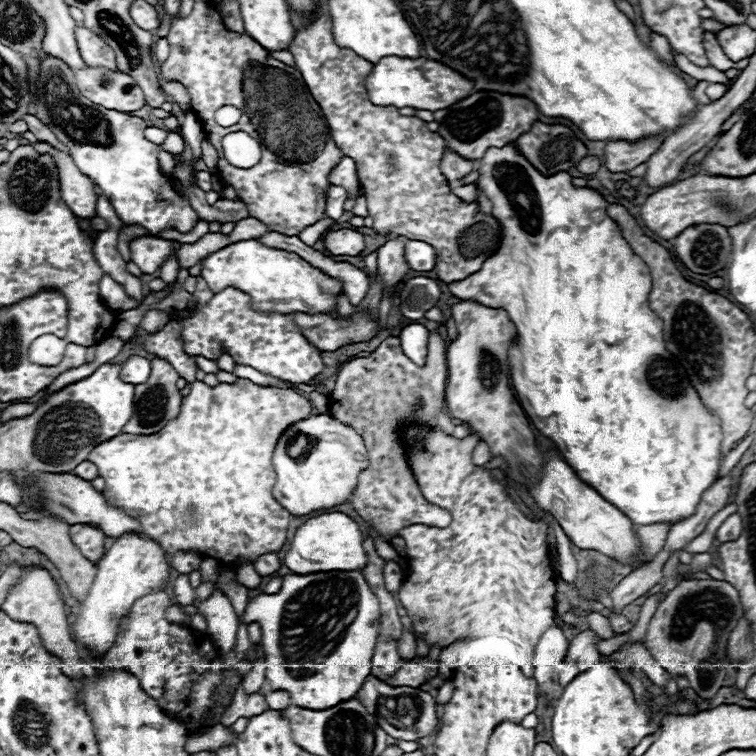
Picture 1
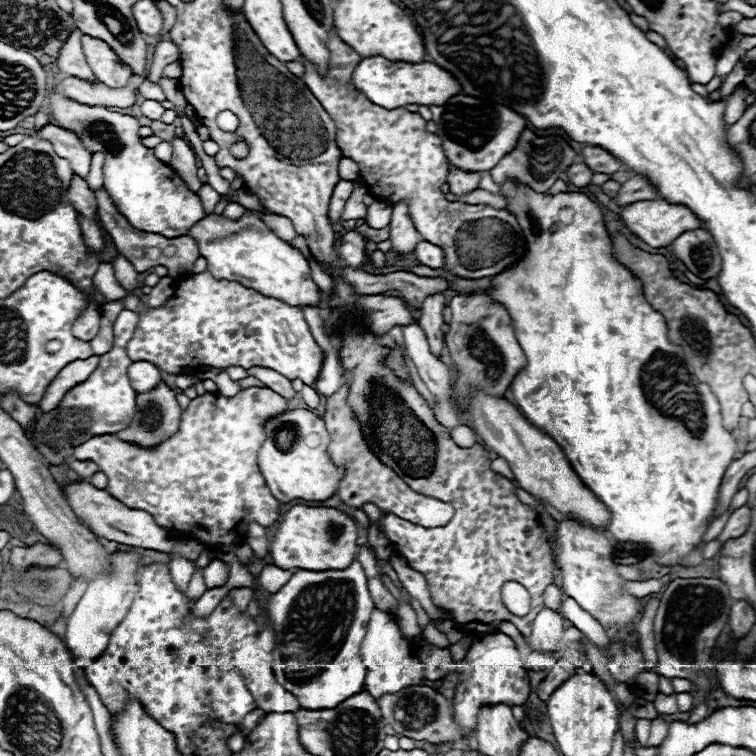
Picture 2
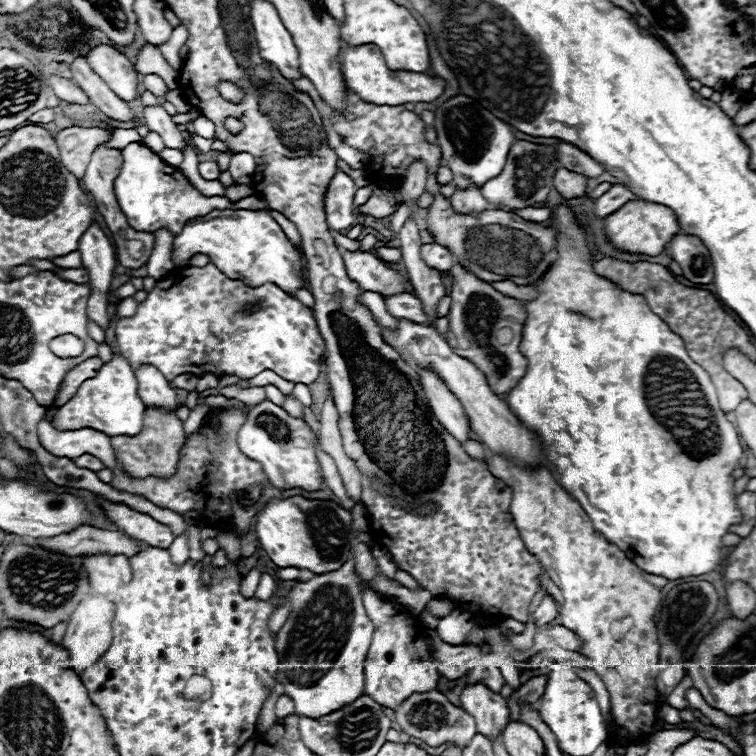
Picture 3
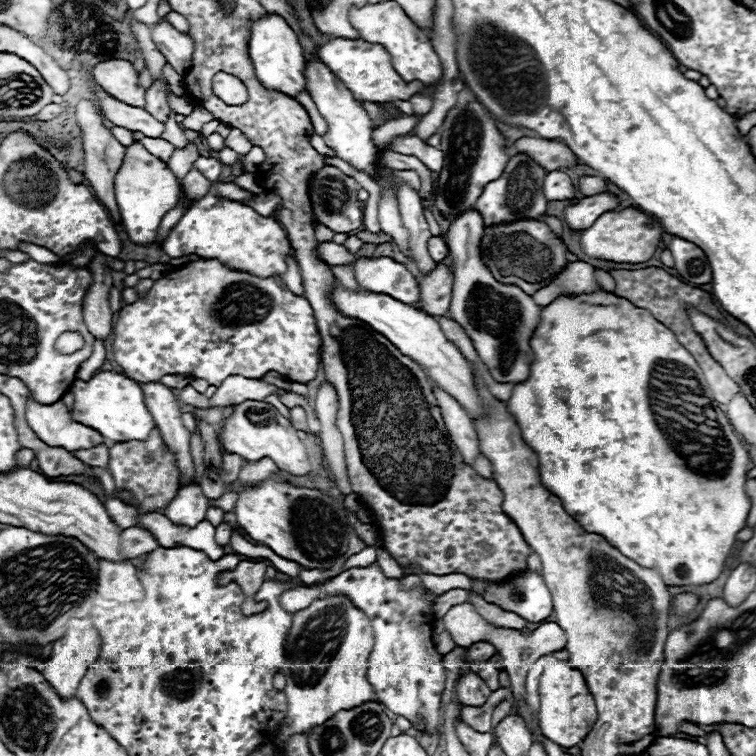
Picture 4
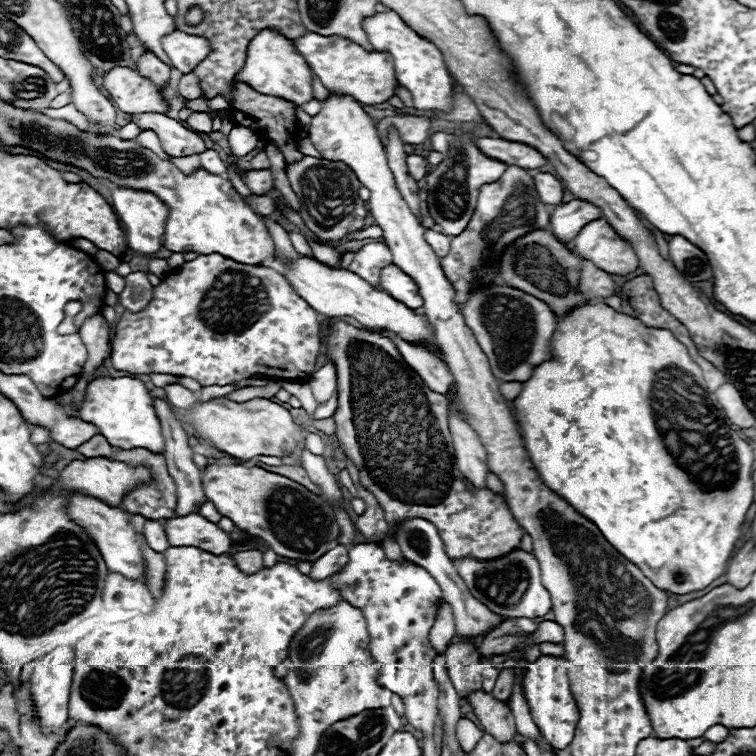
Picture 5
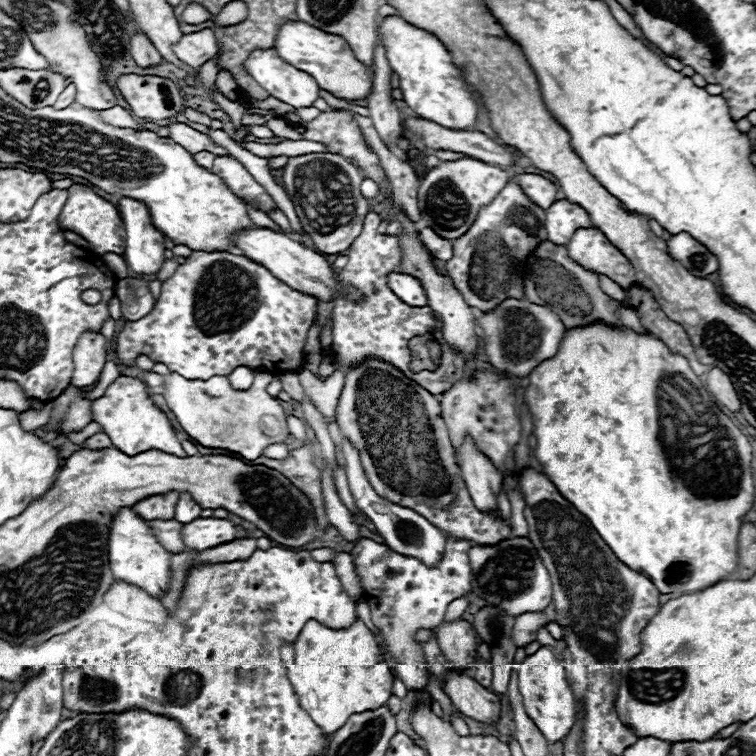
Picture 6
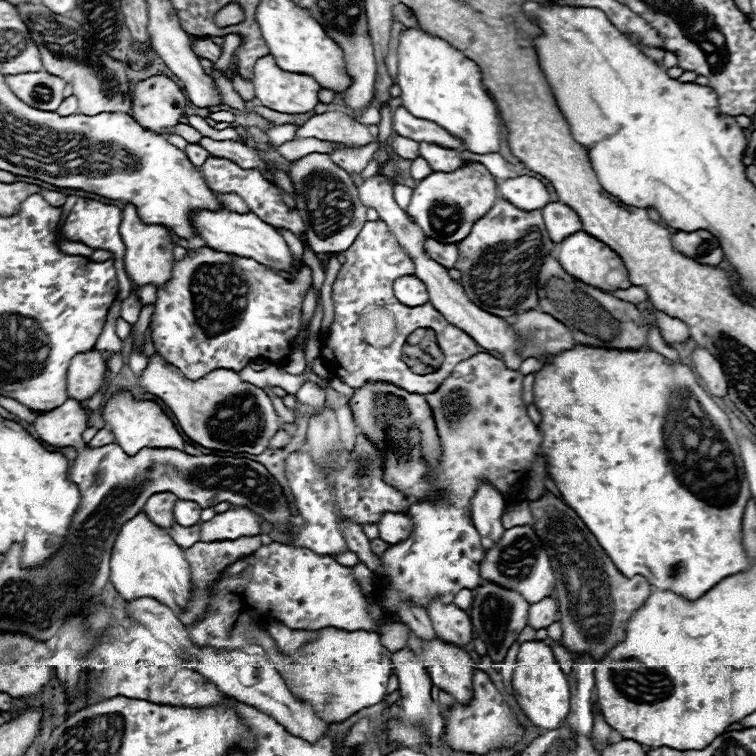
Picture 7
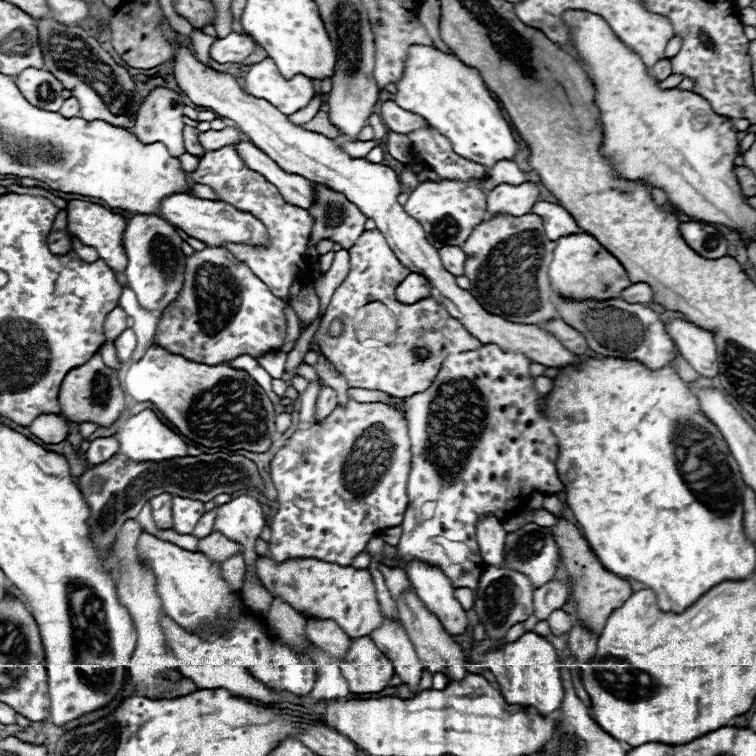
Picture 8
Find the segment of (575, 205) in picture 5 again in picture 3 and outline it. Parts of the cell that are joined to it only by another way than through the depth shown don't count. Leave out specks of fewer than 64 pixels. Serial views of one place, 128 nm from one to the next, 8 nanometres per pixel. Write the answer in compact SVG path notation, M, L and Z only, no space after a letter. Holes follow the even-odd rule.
M614 184L606 194L602 194L600 198L596 198L592 210L594 210L594 214L596 214L598 218L604 218L604 216L616 212L618 208L622 208L626 202L630 202L630 200L634 200L634 198L636 198L636 196L634 196L626 186Z

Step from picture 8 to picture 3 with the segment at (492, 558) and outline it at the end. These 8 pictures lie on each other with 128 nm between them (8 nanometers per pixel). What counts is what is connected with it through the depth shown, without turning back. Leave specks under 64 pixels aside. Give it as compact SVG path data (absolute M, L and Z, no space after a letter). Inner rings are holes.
M418 370L422 382L424 382L424 394L428 398L428 406L432 406L432 412L436 420L458 440L466 442L474 438L474 432L470 428L468 416L464 414L464 408L460 406L458 398L444 386L444 382L430 370Z

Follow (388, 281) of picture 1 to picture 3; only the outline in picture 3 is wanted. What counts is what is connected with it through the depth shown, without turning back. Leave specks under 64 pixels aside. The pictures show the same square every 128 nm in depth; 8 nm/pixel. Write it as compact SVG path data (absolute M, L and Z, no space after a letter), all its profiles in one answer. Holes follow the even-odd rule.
M416 160L408 166L408 174L404 180L404 200L414 200L424 192L428 178L428 168L422 160Z

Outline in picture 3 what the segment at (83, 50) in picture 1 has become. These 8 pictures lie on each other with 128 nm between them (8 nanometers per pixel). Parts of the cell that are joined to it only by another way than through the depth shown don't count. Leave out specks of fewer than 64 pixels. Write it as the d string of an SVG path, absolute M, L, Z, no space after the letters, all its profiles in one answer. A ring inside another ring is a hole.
M96 46L86 56L88 64L108 84L108 88L126 102L132 102L138 94L138 72L134 64L114 50L112 46Z

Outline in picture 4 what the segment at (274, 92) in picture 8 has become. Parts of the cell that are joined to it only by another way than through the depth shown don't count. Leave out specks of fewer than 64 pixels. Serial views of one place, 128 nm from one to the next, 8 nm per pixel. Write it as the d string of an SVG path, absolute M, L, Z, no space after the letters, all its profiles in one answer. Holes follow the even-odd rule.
M268 14L266 18L260 18L252 26L252 38L250 38L250 60L254 64L254 74L260 80L260 84L268 90L278 90L286 96L296 96L306 90L306 78L304 78L304 56L302 46L294 34L294 30L288 26L288 22L278 14Z

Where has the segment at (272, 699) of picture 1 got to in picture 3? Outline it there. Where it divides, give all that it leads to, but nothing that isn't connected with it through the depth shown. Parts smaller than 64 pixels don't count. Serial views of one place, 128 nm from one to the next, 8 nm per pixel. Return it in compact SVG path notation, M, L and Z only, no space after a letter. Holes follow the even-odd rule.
M286 694L280 696L278 702L276 702L276 716L278 716L278 718L286 718L286 716L290 716L292 712L294 712L292 700L290 700Z

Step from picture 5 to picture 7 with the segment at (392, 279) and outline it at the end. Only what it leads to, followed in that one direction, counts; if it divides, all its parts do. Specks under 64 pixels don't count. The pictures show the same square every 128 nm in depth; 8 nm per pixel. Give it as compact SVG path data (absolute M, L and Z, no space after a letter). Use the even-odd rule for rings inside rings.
M404 276L394 282L394 296L404 304L404 306L420 306L428 302L428 292L424 282L416 276Z

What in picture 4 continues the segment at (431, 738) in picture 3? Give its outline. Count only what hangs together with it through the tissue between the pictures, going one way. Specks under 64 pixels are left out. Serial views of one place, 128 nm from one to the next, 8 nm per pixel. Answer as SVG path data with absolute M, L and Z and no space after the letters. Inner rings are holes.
M500 688L500 690L490 694L490 698L484 702L484 706L478 706L478 708L476 706L464 706L460 710L460 720L468 722L478 732L490 732L490 728L492 728L492 710L498 706L498 702L502 698L508 698L510 702L514 702L512 692L508 688Z

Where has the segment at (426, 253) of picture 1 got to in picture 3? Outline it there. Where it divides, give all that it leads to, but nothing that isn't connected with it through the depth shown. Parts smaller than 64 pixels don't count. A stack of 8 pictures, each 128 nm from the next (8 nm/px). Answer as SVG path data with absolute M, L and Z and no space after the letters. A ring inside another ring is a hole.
M430 242L430 244L424 244L422 246L422 258L428 262L428 266L432 268L438 268L440 272L444 270L450 270L452 268L452 262L454 262L454 256L450 254L448 248L436 244L436 242Z

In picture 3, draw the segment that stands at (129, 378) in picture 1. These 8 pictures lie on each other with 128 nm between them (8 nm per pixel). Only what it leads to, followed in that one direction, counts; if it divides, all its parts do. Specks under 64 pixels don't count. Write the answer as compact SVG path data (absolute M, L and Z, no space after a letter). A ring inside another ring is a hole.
M142 366L136 372L136 380L138 380L138 394L146 406L164 410L176 410L180 406L174 388L154 366Z

